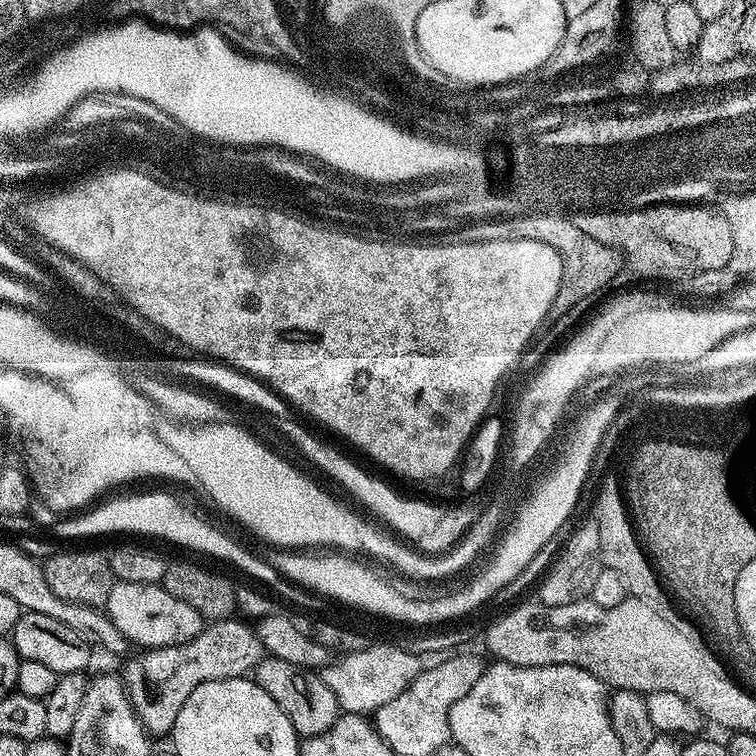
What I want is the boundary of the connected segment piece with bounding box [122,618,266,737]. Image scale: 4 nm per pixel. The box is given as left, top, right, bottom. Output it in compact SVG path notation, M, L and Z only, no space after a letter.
M240 618L217 620L204 627L190 642L149 648L143 654L136 654L140 656L134 657L132 665L122 672L122 681L145 732L153 737L167 737L178 718L178 710L186 706L186 698L190 698L198 686L215 680L247 677L265 652L265 645L251 623Z

